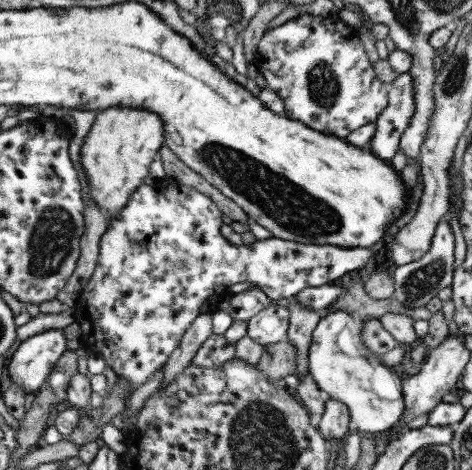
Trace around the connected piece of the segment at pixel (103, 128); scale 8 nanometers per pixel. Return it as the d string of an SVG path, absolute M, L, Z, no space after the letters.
M110 109L100 112L91 133L87 135L83 145L84 172L91 184L91 198L101 206L110 223L121 216L121 210L127 208L131 196L151 174L151 164L168 142L165 123L163 116L150 111Z

